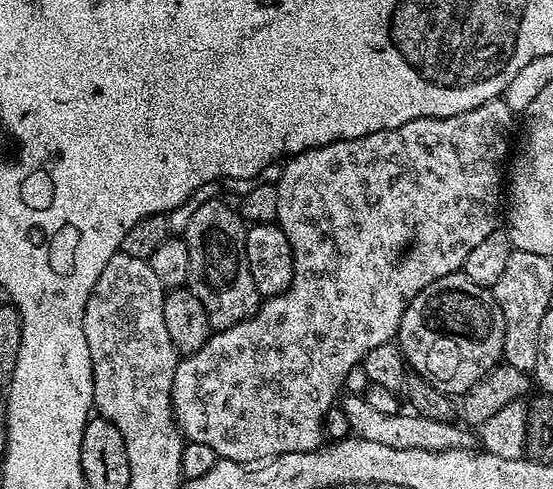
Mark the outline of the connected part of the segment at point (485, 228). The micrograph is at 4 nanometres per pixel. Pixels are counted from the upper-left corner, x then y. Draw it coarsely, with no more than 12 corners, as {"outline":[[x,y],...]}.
{"outline":[[513,114],[294,154],[291,285],[173,375],[262,463],[500,224]]}

